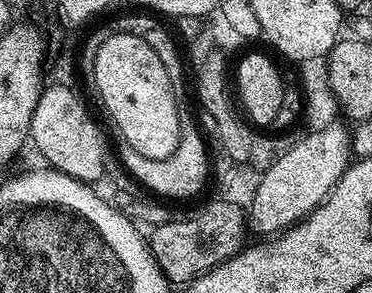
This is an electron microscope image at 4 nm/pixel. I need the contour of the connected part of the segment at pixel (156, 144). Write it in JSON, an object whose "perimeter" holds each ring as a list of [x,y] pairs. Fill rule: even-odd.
{"perimeter":[[[113,34],[96,52],[93,82],[103,106],[109,117],[115,121],[119,134],[126,145],[133,147],[141,156],[150,158],[169,158],[179,143],[181,116],[179,106],[175,103],[176,87],[170,82],[169,74],[153,49],[137,35]]]}

